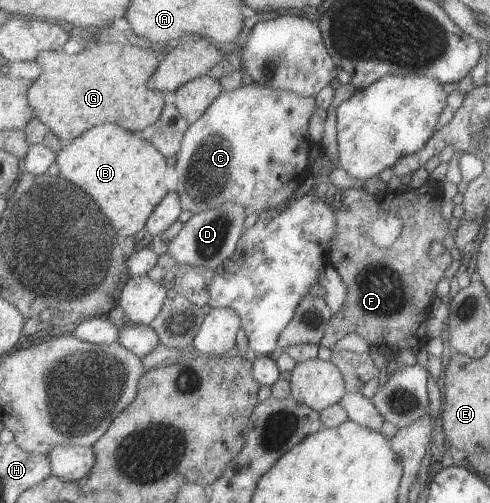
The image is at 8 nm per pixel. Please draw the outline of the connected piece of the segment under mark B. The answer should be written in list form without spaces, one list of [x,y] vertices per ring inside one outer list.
[[[107,123],[89,129],[87,133],[83,133],[83,137],[76,137],[71,143],[65,142],[63,149],[58,151],[56,163],[59,175],[87,189],[87,193],[95,197],[95,201],[117,228],[118,234],[123,237],[139,237],[145,231],[158,203],[170,192],[167,187],[167,175],[171,168],[167,166],[167,156],[163,155],[153,143],[143,139],[139,133],[125,131],[119,125]]]

